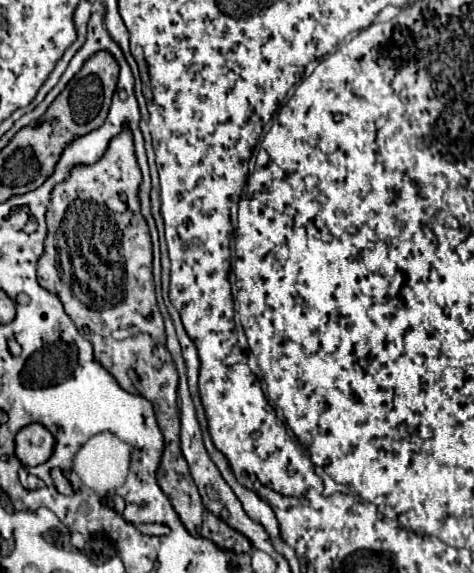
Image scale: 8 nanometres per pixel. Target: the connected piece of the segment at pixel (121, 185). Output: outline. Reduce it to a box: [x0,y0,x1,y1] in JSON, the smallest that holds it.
[37,124,251,554]

